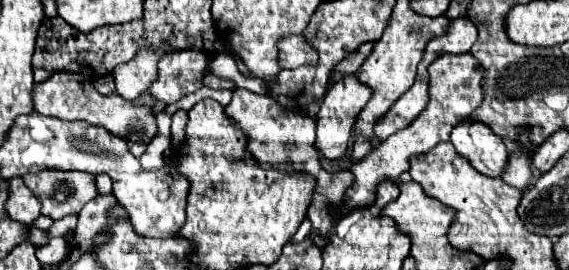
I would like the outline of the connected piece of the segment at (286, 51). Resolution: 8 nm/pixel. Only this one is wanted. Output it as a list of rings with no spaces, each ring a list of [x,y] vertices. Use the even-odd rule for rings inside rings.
[[[303,34],[283,36],[277,42],[277,50],[279,50],[277,60],[279,60],[281,70],[299,68],[299,66],[305,66],[305,64],[317,64],[317,60],[319,60],[319,56],[315,54],[313,46],[307,44]]]

